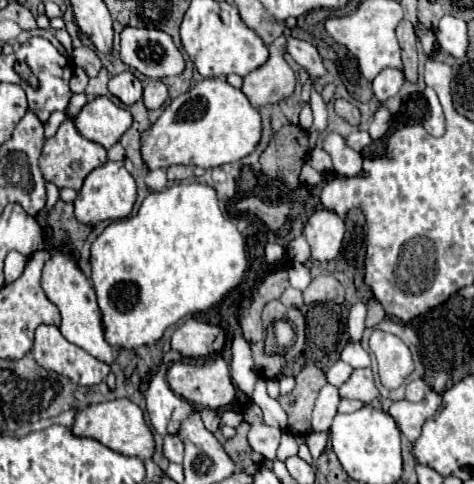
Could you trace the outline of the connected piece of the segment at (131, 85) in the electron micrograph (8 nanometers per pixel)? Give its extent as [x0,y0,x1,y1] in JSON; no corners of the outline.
[108,72,142,104]

